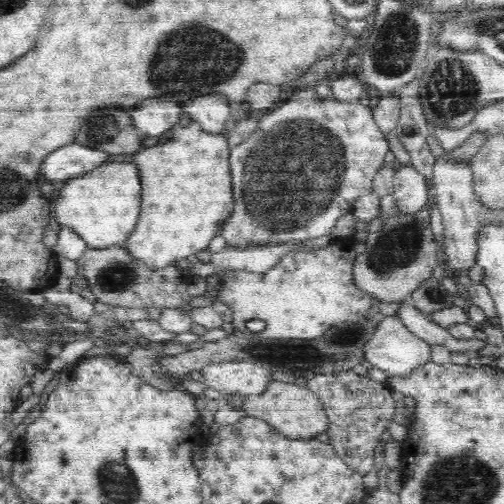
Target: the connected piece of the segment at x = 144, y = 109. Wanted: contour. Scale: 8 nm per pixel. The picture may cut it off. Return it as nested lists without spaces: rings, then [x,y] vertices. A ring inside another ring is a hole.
[[[150,98],[134,108],[132,120],[140,132],[152,138],[172,129],[179,122],[182,113],[182,108],[174,102],[162,102],[158,98],[156,100]]]

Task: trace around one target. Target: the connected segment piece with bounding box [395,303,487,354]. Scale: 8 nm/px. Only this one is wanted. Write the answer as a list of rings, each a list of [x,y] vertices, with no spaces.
[[[401,304],[396,315],[402,324],[414,335],[426,341],[430,345],[442,345],[453,352],[472,354],[475,350],[487,345],[487,341],[477,338],[454,338],[447,328],[432,322],[423,312],[412,305]]]

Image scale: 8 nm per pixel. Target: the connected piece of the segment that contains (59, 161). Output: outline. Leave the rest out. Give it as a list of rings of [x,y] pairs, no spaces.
[[[68,144],[56,152],[52,152],[42,166],[44,178],[58,182],[68,180],[92,172],[94,168],[106,164],[110,155],[104,151],[96,150],[80,144]]]

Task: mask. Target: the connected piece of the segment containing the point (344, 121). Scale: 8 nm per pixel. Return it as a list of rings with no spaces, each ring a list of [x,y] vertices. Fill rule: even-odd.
[[[313,86],[308,88],[300,88],[297,91],[292,91],[292,96],[285,96],[283,101],[268,114],[264,115],[259,121],[256,130],[250,133],[250,136],[231,148],[229,152],[230,174],[231,176],[231,189],[235,200],[232,214],[223,222],[219,235],[226,239],[228,247],[232,248],[254,248],[264,245],[280,244],[290,241],[305,241],[306,239],[316,238],[318,236],[330,235],[332,228],[340,216],[350,212],[353,202],[358,200],[365,194],[373,192],[373,180],[378,170],[382,168],[384,157],[388,154],[389,146],[388,139],[386,139],[383,132],[376,126],[376,120],[372,115],[371,107],[364,107],[359,102],[338,102],[333,97],[321,99],[317,96]]]

